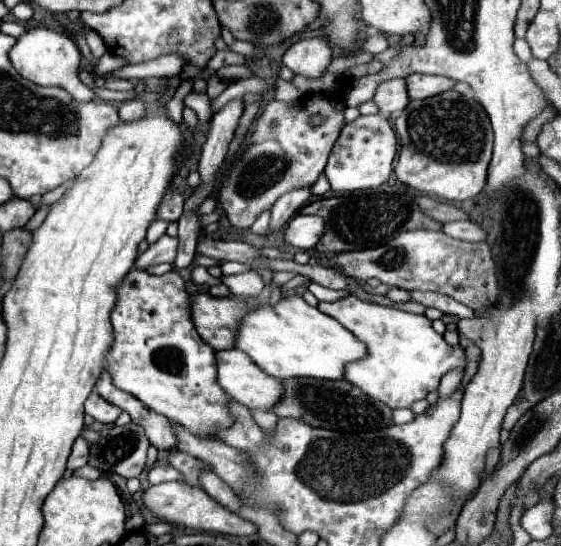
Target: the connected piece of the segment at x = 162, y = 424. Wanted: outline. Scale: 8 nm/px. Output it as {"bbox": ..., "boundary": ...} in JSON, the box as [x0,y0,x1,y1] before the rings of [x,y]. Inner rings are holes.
{"bbox":[94,371,176,451],"boundary":[[[104,371],[100,375],[100,381],[96,383],[94,391],[108,403],[126,411],[132,417],[132,421],[144,429],[146,437],[150,439],[150,443],[156,445],[156,449],[160,449],[160,451],[176,449],[176,435],[172,433],[170,421],[164,415],[160,415],[160,413],[148,409],[146,405],[142,405],[140,401],[136,401],[136,397],[116,389],[112,383],[112,377],[108,377],[108,371]]]}

